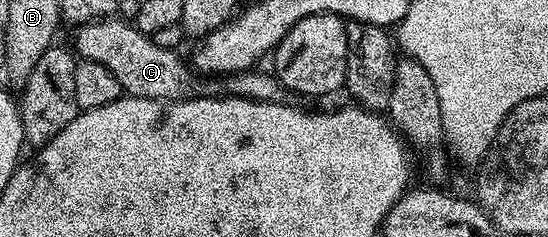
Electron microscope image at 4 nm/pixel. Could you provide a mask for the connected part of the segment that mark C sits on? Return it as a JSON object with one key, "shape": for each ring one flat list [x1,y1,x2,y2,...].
{"shape":[[113,16,102,21,90,21,87,25,78,26,74,33,74,52,84,61,109,67,109,71,117,75,117,83,121,83,126,96,158,101,182,101,197,92,206,96,216,96,220,92,220,82,215,79,206,80,208,82,197,89,198,78,188,62,186,65,174,49,157,47,155,41,148,34,136,29,130,20]]}

